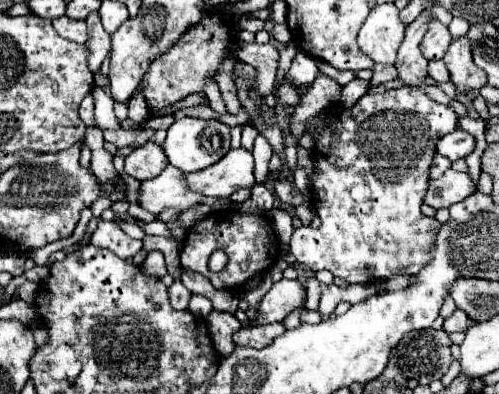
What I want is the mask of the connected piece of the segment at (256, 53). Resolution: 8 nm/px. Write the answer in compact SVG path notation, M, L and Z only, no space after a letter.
M239 43L235 49L235 57L247 65L251 65L257 71L255 79L255 93L261 97L267 97L275 89L275 75L279 67L279 51L267 43L267 45L257 45L257 43Z

